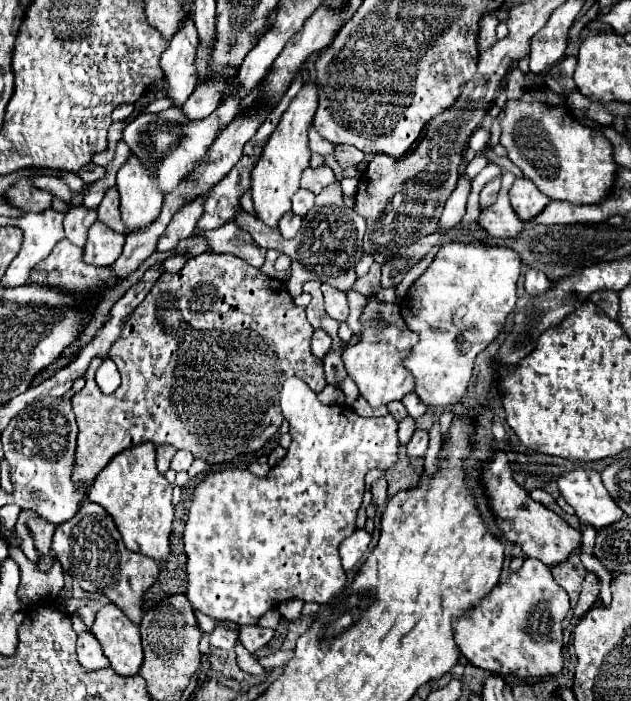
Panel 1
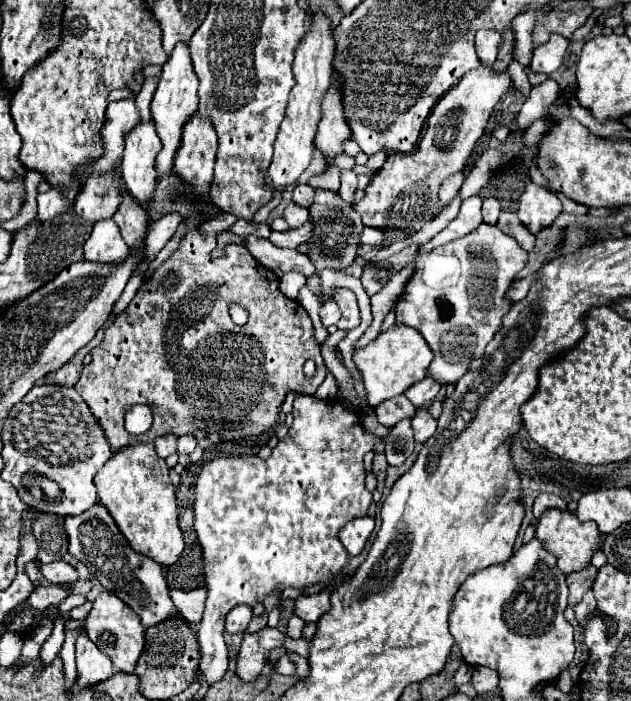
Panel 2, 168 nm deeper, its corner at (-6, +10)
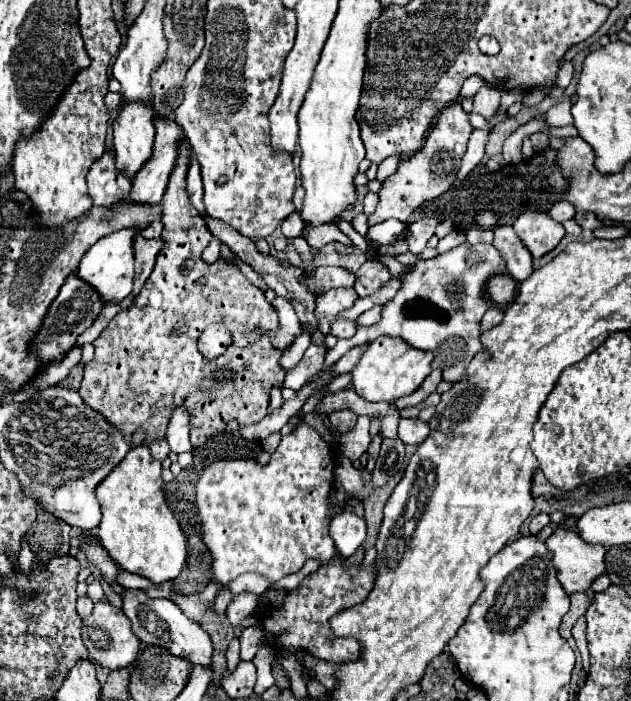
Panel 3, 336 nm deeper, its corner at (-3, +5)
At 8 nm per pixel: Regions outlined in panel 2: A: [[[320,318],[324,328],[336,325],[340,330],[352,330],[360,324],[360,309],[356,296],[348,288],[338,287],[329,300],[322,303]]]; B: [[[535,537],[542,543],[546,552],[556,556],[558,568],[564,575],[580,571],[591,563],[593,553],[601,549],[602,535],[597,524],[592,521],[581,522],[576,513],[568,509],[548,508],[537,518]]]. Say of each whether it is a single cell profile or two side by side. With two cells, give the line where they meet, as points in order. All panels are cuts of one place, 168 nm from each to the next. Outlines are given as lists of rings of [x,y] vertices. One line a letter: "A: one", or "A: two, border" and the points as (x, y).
A: two, border (330, 298), (336, 303), (340, 312), (340, 317), (336, 324)
B: one

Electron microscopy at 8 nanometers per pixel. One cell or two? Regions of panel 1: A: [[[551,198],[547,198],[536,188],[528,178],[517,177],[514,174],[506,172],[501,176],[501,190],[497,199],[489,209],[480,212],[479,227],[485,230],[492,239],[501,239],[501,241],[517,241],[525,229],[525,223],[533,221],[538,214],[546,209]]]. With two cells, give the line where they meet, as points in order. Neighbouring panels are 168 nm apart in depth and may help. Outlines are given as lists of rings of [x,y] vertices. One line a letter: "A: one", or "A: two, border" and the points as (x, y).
A: two, border (515, 178), (508, 190), (508, 200), (513, 211), (525, 222)

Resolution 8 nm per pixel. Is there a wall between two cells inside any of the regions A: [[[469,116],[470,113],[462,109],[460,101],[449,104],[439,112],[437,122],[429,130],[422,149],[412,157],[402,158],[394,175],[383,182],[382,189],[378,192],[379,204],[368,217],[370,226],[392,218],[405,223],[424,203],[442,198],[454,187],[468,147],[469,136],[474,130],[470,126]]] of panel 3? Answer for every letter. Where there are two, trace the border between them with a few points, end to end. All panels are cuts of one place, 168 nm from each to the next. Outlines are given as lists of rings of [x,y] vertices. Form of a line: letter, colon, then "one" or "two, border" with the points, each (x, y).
A: one

